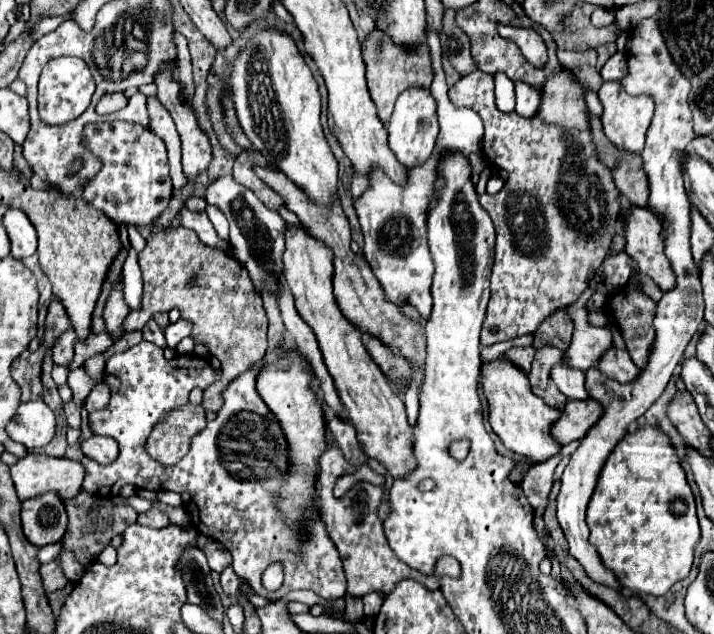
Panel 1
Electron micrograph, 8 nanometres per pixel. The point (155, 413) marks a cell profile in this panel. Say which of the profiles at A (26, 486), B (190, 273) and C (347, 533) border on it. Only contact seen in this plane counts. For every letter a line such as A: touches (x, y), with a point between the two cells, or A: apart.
A: touches (84, 475)
B: touches (229, 383)
C: touches (339, 556)

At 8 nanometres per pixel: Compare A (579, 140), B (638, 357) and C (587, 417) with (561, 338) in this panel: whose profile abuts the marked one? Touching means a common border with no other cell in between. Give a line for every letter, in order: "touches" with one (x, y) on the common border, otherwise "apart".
A: touches (544, 319)
B: apart
C: apart

